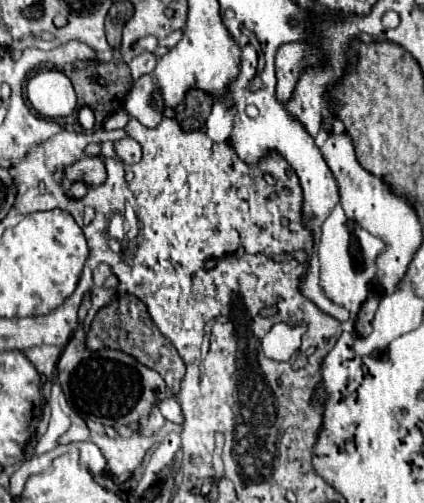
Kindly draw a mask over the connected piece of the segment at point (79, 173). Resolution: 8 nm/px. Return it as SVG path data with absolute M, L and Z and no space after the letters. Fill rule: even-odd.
M82 157L80 161L66 167L64 177L68 183L84 181L86 185L102 185L106 181L106 169L98 157Z

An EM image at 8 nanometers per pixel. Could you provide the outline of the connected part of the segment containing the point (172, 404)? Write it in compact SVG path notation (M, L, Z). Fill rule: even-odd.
M160 399L160 401L156 401L156 407L160 409L160 413L162 413L168 421L178 423L178 425L184 421L182 411L180 411L180 405L178 405L174 399Z

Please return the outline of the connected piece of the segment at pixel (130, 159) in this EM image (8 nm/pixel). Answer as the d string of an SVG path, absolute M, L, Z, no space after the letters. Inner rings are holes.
M124 137L124 139L114 141L114 151L116 151L116 157L118 157L124 165L138 163L140 157L142 157L140 145L138 145L134 139L130 139L130 137Z

